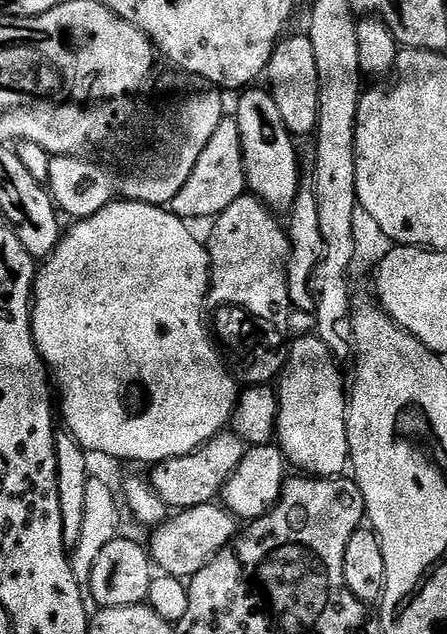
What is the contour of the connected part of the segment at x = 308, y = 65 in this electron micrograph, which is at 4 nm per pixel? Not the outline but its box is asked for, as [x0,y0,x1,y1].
[265,35,319,139]

